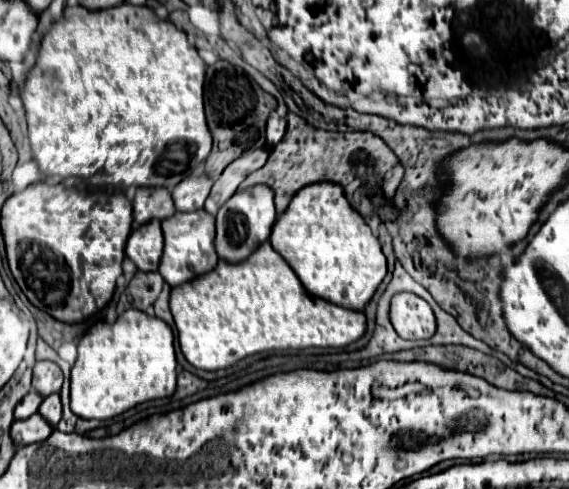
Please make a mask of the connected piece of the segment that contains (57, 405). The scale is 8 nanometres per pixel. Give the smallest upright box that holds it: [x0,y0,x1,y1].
[39,393,61,425]

